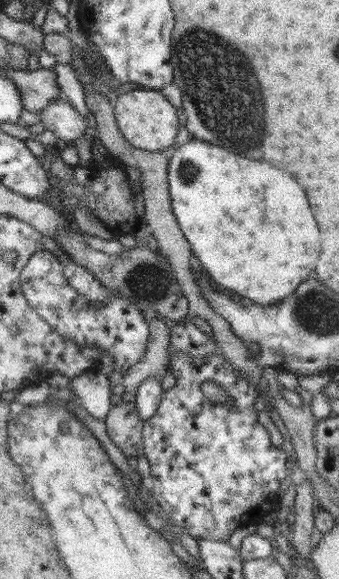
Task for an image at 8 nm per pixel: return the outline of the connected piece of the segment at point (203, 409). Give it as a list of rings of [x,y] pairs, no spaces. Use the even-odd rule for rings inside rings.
[[[178,351],[169,357],[169,372],[172,372],[176,377],[176,384],[167,391],[163,391],[161,403],[158,405],[158,410],[153,417],[143,422],[143,453],[146,456],[147,462],[150,463],[150,478],[147,483],[149,485],[150,494],[156,500],[162,511],[166,513],[176,525],[184,528],[196,540],[212,540],[229,542],[231,536],[238,532],[242,533],[242,527],[249,525],[256,526],[266,520],[270,513],[278,512],[280,507],[280,497],[278,489],[281,482],[285,480],[287,475],[287,453],[282,449],[273,447],[270,442],[270,435],[264,425],[258,421],[257,410],[254,408],[256,398],[260,396],[257,386],[252,381],[247,381],[240,373],[236,372],[233,364],[220,352],[212,353],[205,361],[193,361],[188,353]],[[206,381],[212,381],[218,386],[221,386],[224,393],[232,398],[233,404],[219,404],[212,402],[202,391],[201,384]]]

